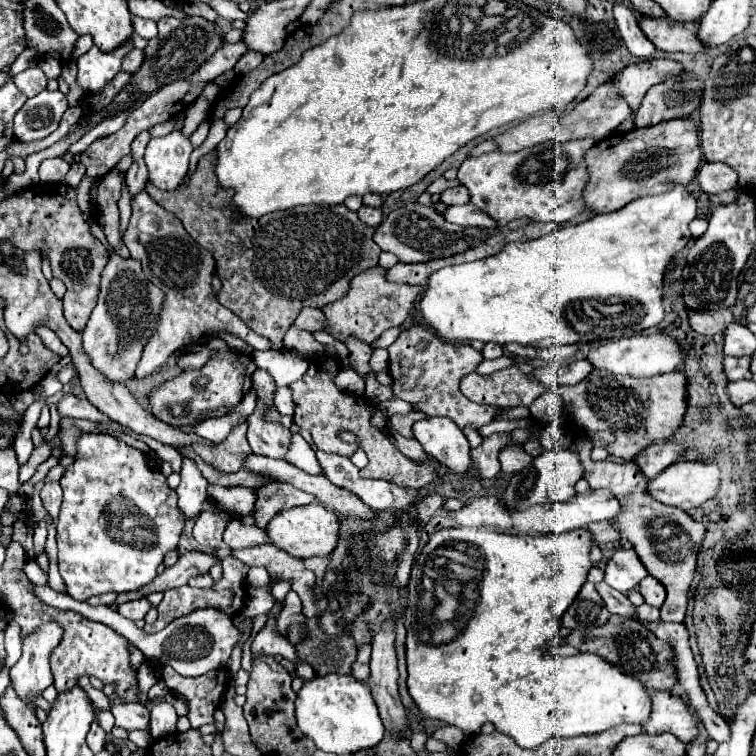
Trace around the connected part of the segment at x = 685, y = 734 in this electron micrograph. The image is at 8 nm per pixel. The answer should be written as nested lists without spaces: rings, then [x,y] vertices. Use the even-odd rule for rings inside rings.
[[[652,692],[652,714],[648,728],[644,728],[648,734],[664,734],[670,732],[684,744],[690,744],[698,736],[698,718],[690,712],[688,704],[672,694],[672,692]]]

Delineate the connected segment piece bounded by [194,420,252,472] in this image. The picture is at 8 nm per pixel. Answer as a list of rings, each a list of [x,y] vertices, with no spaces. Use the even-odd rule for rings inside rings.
[[[248,420],[240,422],[238,426],[234,426],[230,430],[230,434],[220,444],[214,444],[214,446],[194,444],[194,450],[208,464],[216,466],[218,470],[238,472],[238,470],[242,470],[246,458],[252,454],[250,452],[250,444],[246,440],[246,430],[248,430]],[[240,434],[244,434],[244,438]]]

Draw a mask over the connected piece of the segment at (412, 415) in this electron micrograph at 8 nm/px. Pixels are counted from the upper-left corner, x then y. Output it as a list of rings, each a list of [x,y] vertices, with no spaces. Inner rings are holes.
[[[410,410],[408,414],[396,414],[390,418],[390,426],[394,432],[402,432],[406,438],[412,436],[412,426],[414,422],[426,418],[422,412],[416,412],[416,410]]]

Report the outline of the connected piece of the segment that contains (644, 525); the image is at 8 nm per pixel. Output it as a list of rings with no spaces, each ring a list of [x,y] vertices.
[[[588,438],[575,440],[569,447],[580,454],[582,466],[584,466],[584,478],[588,480],[590,488],[608,488],[614,492],[616,498],[622,498],[622,514],[618,514],[618,522],[622,522],[620,536],[632,542],[636,554],[640,556],[642,564],[654,578],[658,578],[666,588],[666,600],[662,604],[662,616],[660,620],[668,622],[682,622],[686,614],[686,602],[688,602],[688,590],[690,582],[696,572],[696,556],[700,550],[700,544],[706,534],[706,526],[698,520],[694,520],[688,512],[680,508],[668,508],[648,494],[648,478],[642,474],[638,464],[632,462],[592,462],[590,460],[590,448],[592,442]]]

